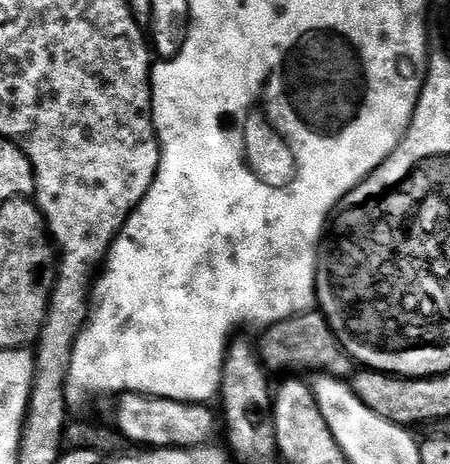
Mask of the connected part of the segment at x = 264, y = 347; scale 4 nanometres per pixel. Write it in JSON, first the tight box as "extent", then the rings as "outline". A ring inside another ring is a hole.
{"extent":[258,311,354,377],"outline":[[[319,311],[305,312],[299,316],[291,316],[267,329],[268,332],[258,341],[260,359],[269,369],[272,368],[302,368],[312,366],[317,373],[351,377],[354,359],[351,353],[344,348],[340,339],[332,333],[328,319]]]}

